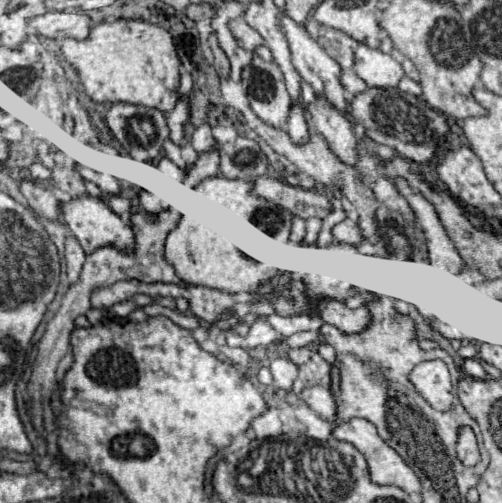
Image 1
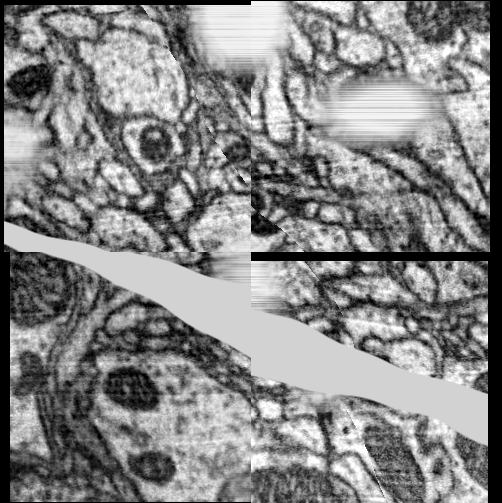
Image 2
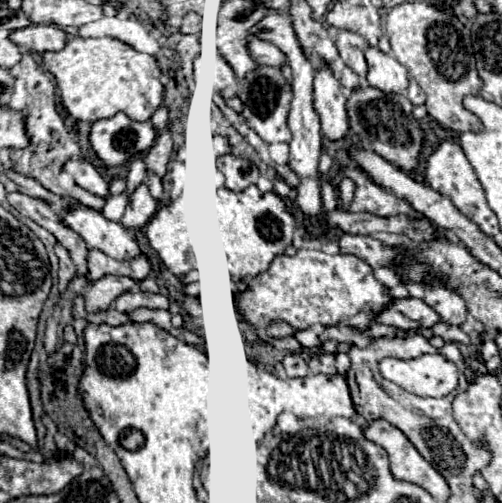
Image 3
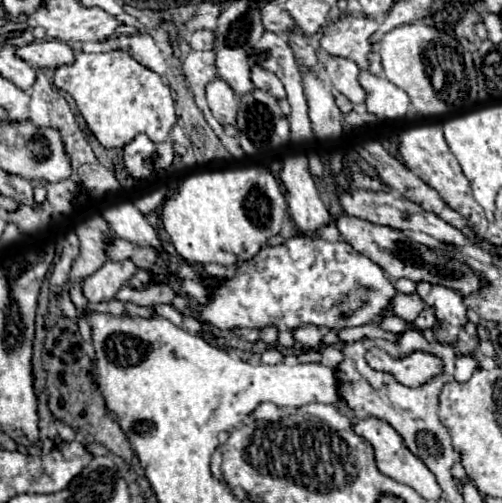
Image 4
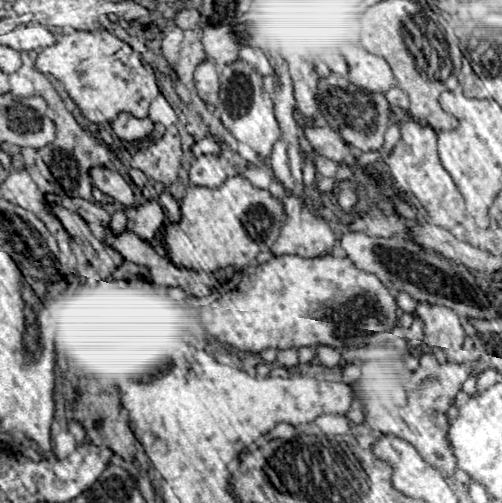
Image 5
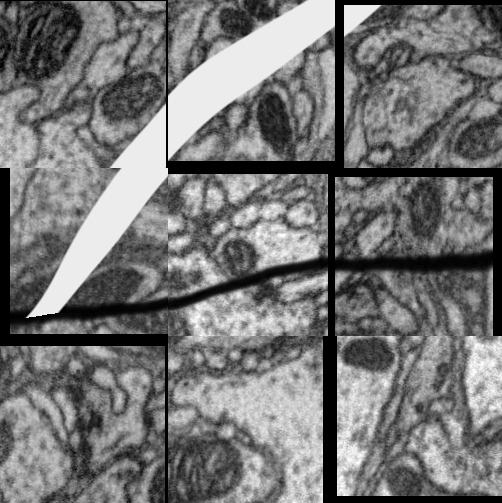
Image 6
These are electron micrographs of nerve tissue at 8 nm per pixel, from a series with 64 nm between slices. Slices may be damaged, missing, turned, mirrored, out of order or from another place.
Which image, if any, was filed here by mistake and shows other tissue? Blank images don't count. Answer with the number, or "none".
none

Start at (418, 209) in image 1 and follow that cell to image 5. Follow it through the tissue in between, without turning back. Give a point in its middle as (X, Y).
(445, 335)

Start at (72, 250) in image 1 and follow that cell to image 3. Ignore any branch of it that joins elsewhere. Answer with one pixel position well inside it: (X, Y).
(68, 269)

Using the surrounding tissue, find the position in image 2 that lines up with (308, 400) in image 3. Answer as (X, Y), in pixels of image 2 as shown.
(280, 439)

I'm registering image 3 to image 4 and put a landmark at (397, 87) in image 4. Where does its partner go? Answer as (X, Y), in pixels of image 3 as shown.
(398, 62)

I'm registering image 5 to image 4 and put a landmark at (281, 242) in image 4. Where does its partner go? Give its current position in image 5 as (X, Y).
(277, 254)

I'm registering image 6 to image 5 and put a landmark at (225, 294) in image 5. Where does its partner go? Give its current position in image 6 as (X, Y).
(270, 300)

